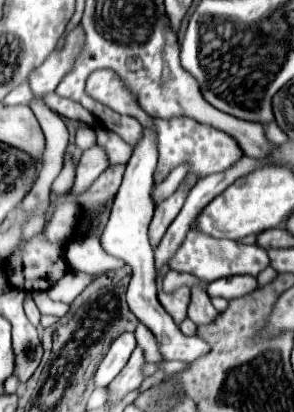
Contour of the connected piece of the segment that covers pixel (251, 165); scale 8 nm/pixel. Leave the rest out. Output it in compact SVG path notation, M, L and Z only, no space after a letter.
M243 157L239 161L239 167L231 167L231 171L223 171L219 175L209 175L207 179L201 179L185 199L183 209L175 217L175 221L169 225L167 233L163 235L159 247L155 249L155 267L157 271L167 263L167 259L177 251L179 243L183 243L185 233L191 229L191 225L197 221L201 211L219 195L223 193L235 179L259 169L259 163L255 159Z

